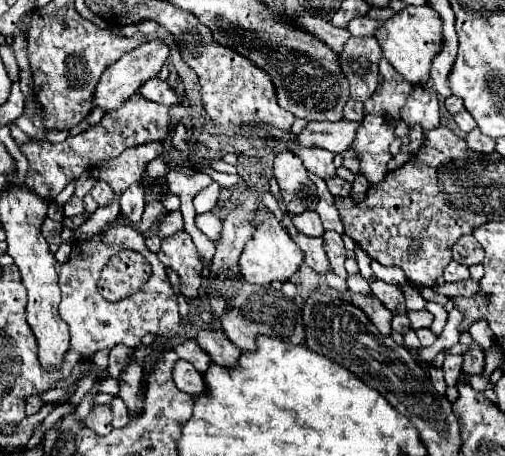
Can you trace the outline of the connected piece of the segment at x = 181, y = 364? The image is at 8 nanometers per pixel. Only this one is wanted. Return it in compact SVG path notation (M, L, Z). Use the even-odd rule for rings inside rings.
M179 360L179 362L175 364L173 380L175 380L175 384L177 384L183 392L191 394L193 398L195 398L197 394L205 394L205 380L203 380L203 376L201 376L197 370L193 370L193 364L189 364L189 362L185 362L185 360Z

